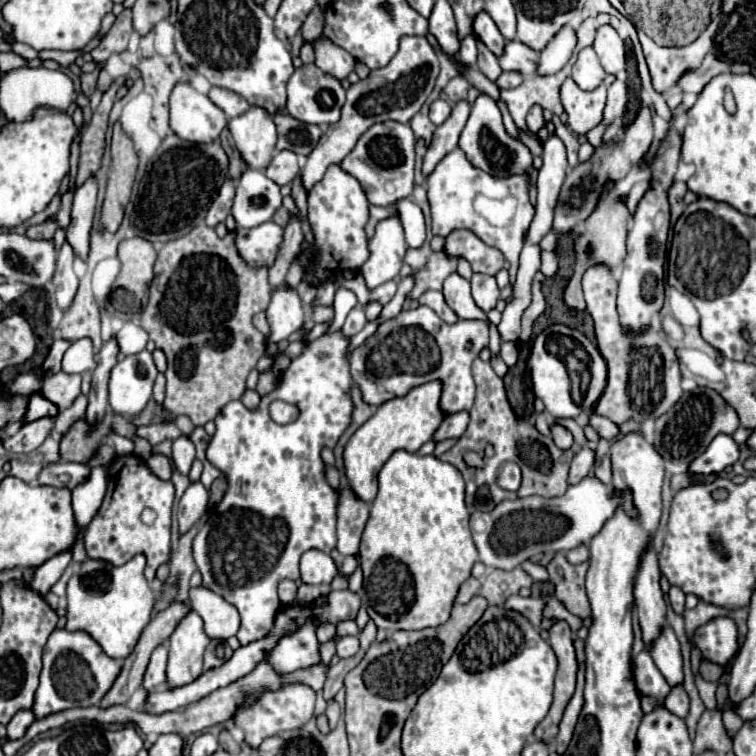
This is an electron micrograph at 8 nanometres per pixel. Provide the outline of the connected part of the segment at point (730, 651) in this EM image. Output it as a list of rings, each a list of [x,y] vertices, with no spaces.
[[[717,616],[707,624],[699,626],[691,636],[691,646],[701,650],[703,660],[709,662],[729,662],[737,650],[737,624],[729,616]]]

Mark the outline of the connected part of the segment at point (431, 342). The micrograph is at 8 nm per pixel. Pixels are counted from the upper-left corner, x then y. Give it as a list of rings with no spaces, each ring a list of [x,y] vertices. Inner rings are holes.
[[[419,306],[407,312],[403,310],[397,318],[383,322],[379,330],[363,346],[355,348],[351,354],[351,374],[355,378],[355,384],[363,392],[363,400],[375,406],[383,404],[389,398],[407,394],[409,388],[419,386],[423,382],[441,380],[441,410],[445,414],[453,414],[459,410],[469,410],[473,406],[475,382],[471,376],[471,362],[487,344],[489,330],[485,320],[459,320],[457,324],[447,324],[431,308]],[[469,340],[475,342],[475,350],[465,348]]]

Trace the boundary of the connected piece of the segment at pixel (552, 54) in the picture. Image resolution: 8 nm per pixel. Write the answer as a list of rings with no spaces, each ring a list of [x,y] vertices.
[[[565,26],[563,30],[559,30],[559,34],[539,54],[537,76],[551,76],[551,74],[559,72],[567,64],[575,44],[577,44],[577,36],[575,36],[573,28]]]

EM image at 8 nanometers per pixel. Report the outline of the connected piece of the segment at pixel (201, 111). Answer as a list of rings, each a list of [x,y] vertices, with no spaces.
[[[177,82],[171,92],[171,128],[187,142],[213,142],[227,128],[227,116],[191,84]]]

